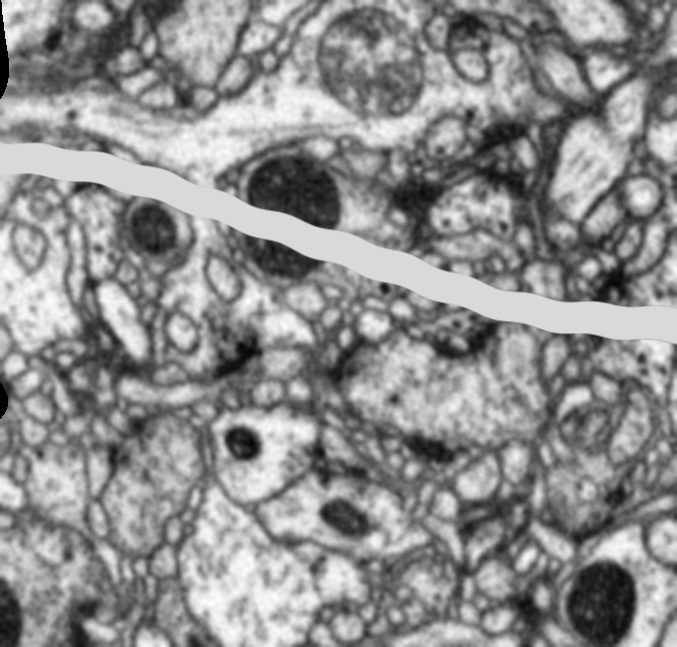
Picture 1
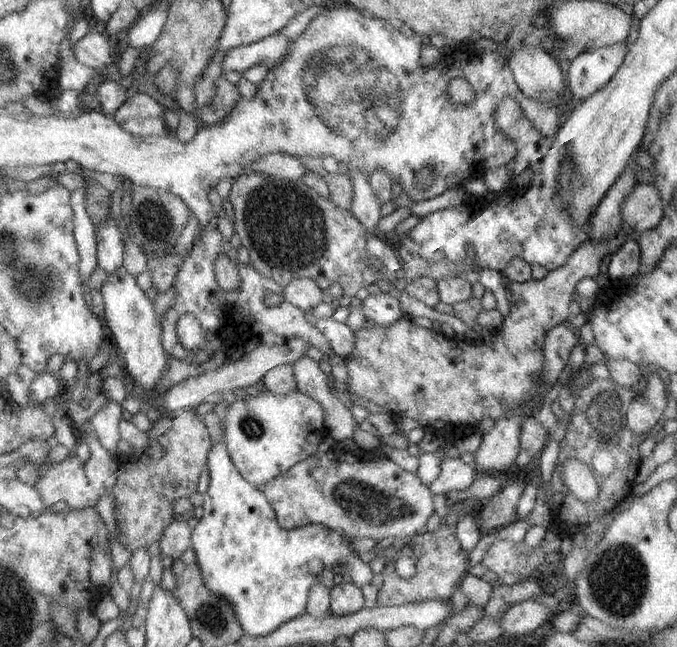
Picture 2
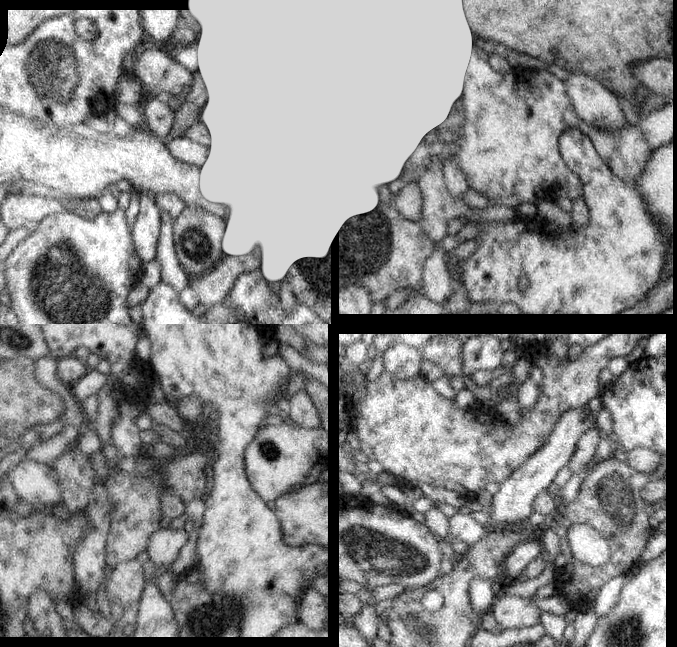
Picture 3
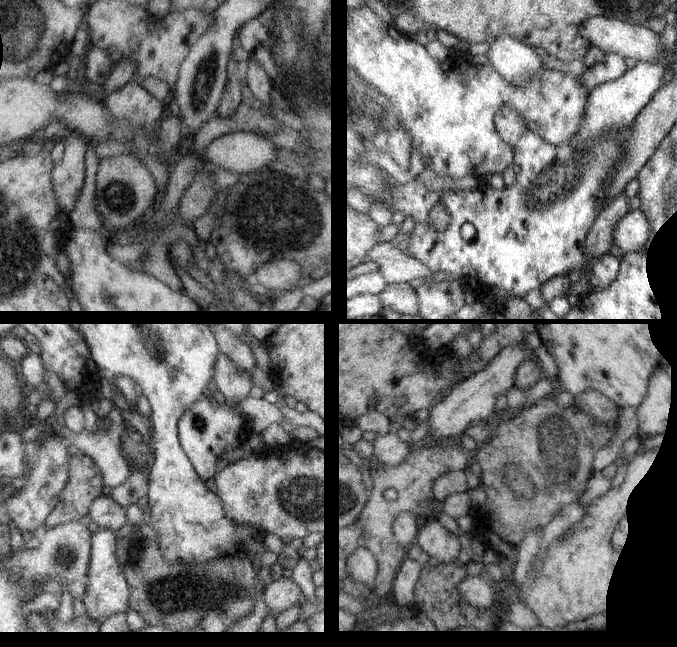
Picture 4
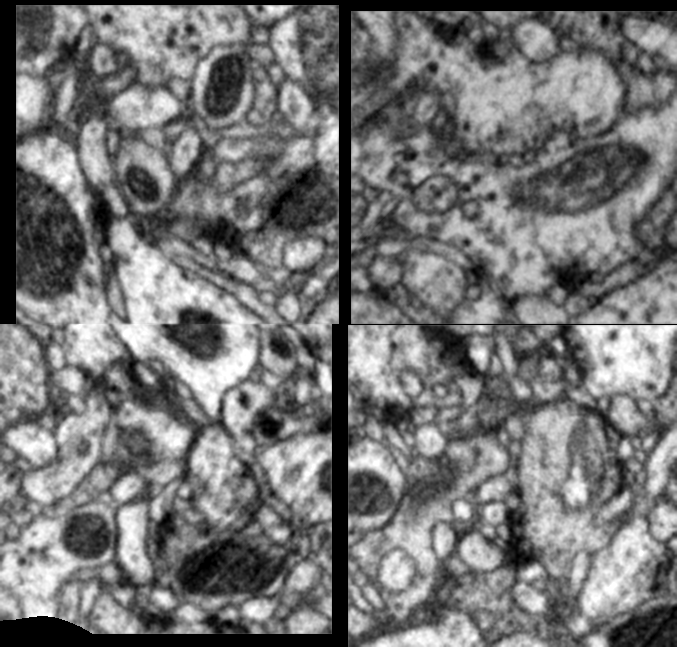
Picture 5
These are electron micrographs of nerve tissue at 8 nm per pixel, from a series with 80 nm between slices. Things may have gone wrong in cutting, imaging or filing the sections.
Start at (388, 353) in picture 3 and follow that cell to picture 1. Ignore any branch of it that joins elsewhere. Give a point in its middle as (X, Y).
(375, 327)

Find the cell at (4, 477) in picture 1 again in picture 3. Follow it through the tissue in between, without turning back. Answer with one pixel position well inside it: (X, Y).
(39, 486)

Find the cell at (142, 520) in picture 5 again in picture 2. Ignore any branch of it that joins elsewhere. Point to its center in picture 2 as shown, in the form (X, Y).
(169, 631)

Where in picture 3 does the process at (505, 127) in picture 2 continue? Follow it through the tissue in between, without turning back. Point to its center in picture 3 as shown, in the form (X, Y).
(593, 274)

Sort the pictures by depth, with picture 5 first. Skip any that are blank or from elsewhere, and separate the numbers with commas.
5, 4, 3, 2, 1

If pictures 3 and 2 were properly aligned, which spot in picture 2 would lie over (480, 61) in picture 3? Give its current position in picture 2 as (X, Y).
(413, 51)

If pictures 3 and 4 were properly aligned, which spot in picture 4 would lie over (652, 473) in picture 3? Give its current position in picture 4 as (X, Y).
(600, 415)

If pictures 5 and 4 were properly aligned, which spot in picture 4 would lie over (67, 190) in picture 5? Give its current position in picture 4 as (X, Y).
(36, 200)

